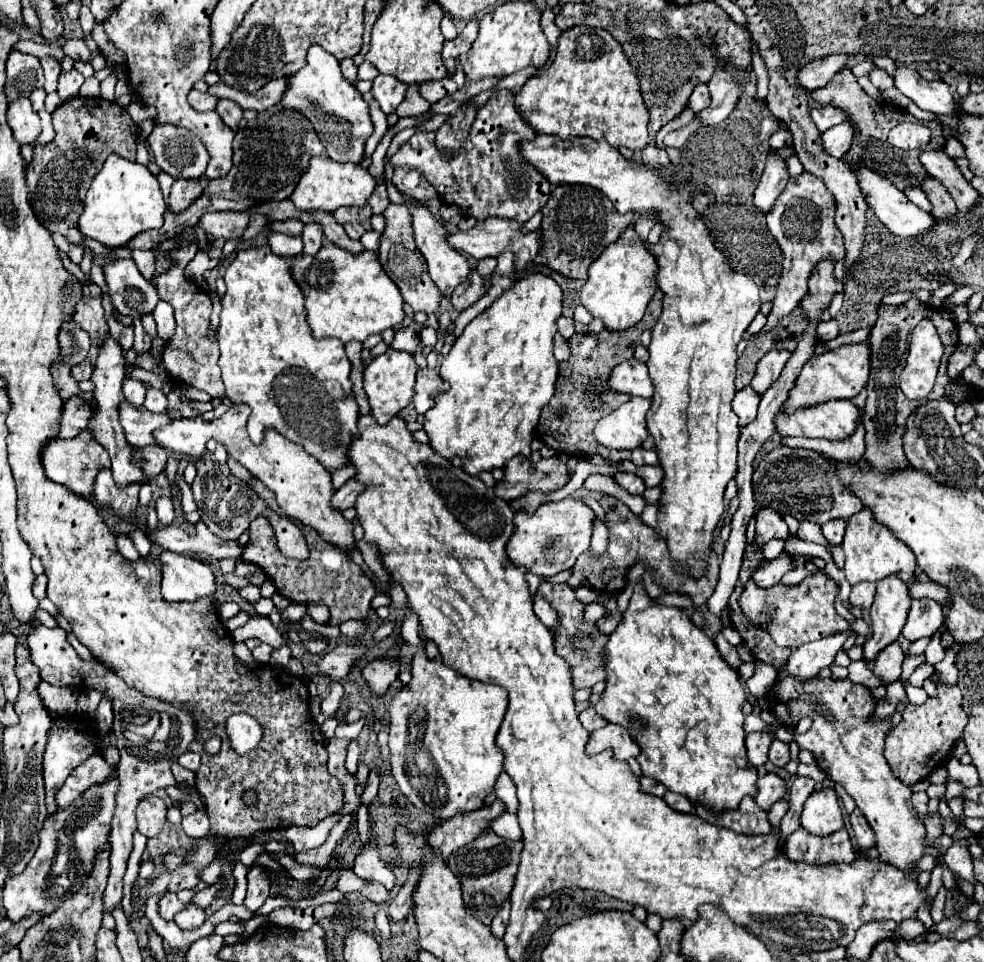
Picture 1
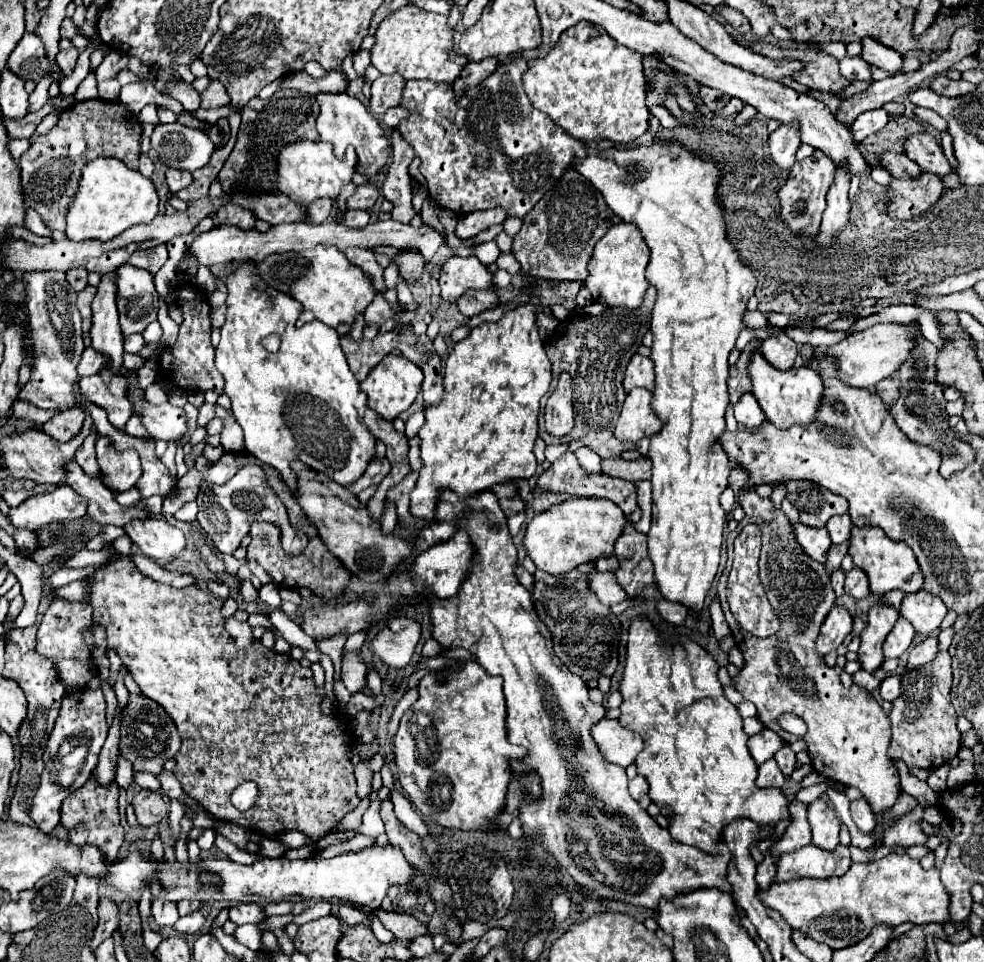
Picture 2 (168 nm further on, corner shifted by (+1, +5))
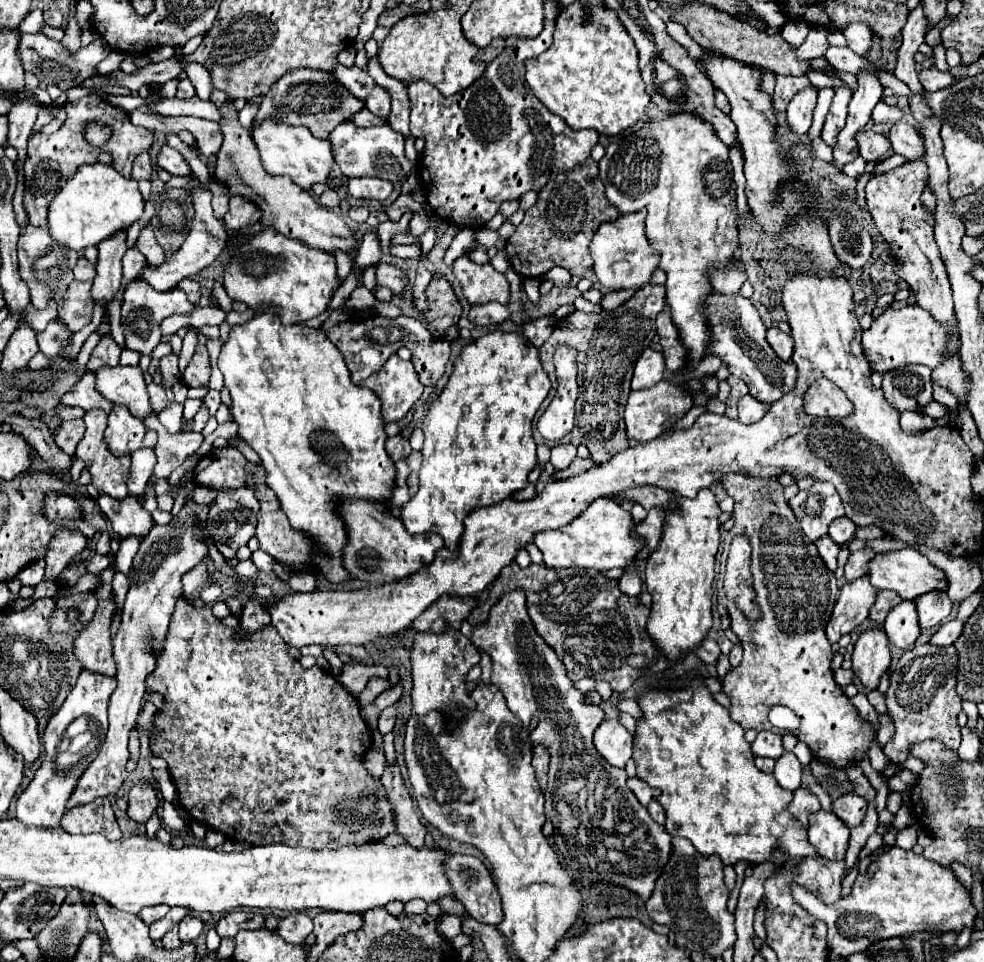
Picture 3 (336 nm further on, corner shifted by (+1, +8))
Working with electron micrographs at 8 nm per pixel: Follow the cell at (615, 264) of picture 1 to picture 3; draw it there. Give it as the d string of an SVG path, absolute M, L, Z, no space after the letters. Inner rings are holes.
M646 210L632 212L626 216L620 216L610 224L602 224L594 234L594 240L590 244L594 274L604 288L608 290L640 288L650 280L650 276L658 268L658 256L654 254L644 232L644 218L646 218Z

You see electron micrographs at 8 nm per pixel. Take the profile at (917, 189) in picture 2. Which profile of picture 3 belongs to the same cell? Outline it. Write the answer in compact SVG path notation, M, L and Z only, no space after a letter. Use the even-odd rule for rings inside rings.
M912 160L912 162L908 162L900 168L894 168L886 174L872 176L872 180L866 186L866 202L868 202L868 210L874 218L874 224L880 230L882 240L886 242L888 252L896 262L896 276L910 284L910 288L916 294L916 302L924 310L928 310L938 322L942 322L942 326L950 332L946 360L944 360L944 364L934 368L932 380L946 386L956 398L966 400L968 380L966 380L966 372L962 370L962 362L958 356L960 330L958 330L958 320L954 318L950 280L946 278L946 266L938 254L938 246L932 236L934 214L928 214L920 202L926 182L928 182L928 166L924 164L924 160Z

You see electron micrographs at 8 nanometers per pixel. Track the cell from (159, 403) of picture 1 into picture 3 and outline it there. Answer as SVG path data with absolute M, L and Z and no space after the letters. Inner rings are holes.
M150 382L146 390L150 394L150 406L152 406L152 410L156 414L160 414L166 408L166 394L164 394L164 390L158 384L154 384L154 382Z

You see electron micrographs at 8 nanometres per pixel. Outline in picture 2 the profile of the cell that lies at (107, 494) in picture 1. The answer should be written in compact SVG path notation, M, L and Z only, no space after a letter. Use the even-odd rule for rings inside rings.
M98 437L96 441L96 461L100 465L102 483L114 493L132 489L142 475L138 453L132 449L116 451L106 437Z

